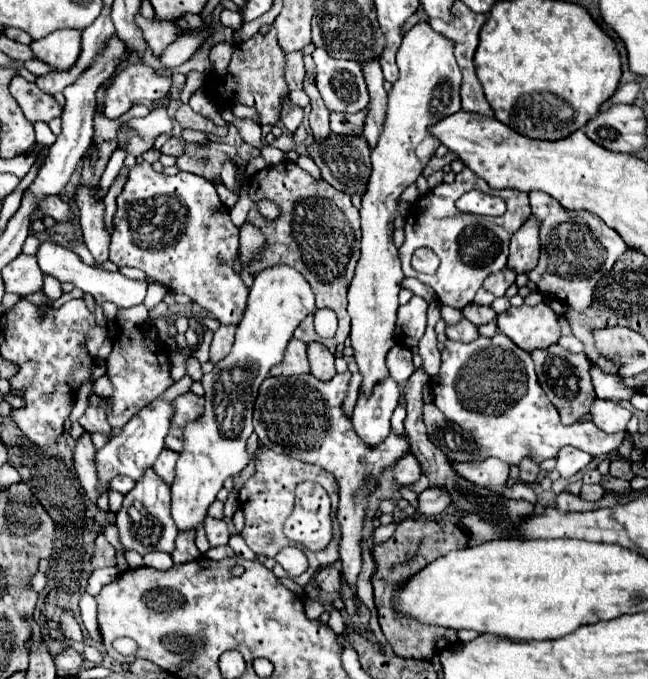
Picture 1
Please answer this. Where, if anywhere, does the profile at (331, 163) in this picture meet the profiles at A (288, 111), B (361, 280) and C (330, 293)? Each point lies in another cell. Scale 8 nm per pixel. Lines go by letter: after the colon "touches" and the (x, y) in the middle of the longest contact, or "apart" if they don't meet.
A: apart
B: touches (369, 174)
C: touches (334, 186)

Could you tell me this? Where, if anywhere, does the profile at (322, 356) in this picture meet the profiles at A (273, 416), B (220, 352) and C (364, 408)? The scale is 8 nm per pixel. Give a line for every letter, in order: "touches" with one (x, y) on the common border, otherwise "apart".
A: touches (321, 379)
B: apart
C: apart

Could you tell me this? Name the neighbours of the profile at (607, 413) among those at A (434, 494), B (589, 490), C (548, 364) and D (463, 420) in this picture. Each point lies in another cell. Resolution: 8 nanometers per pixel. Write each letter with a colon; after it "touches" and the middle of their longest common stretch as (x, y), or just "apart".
A: apart
B: apart
C: touches (589, 406)
D: touches (604, 430)

